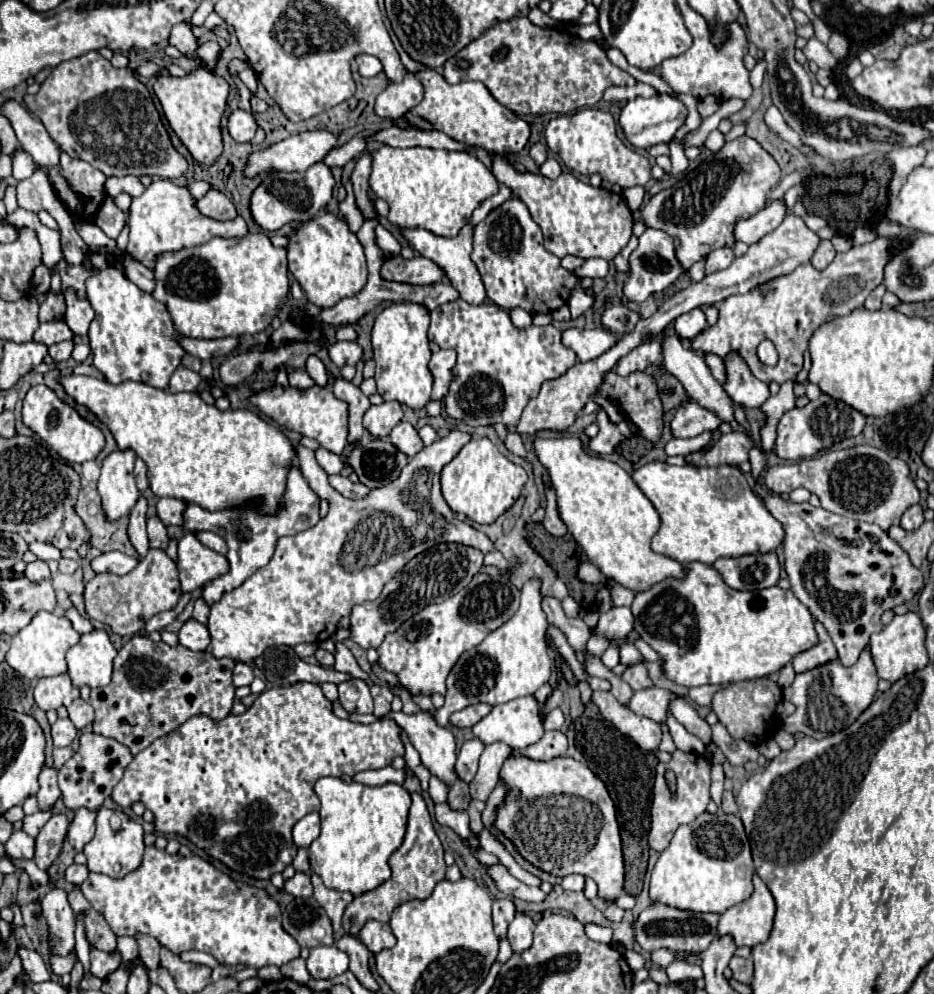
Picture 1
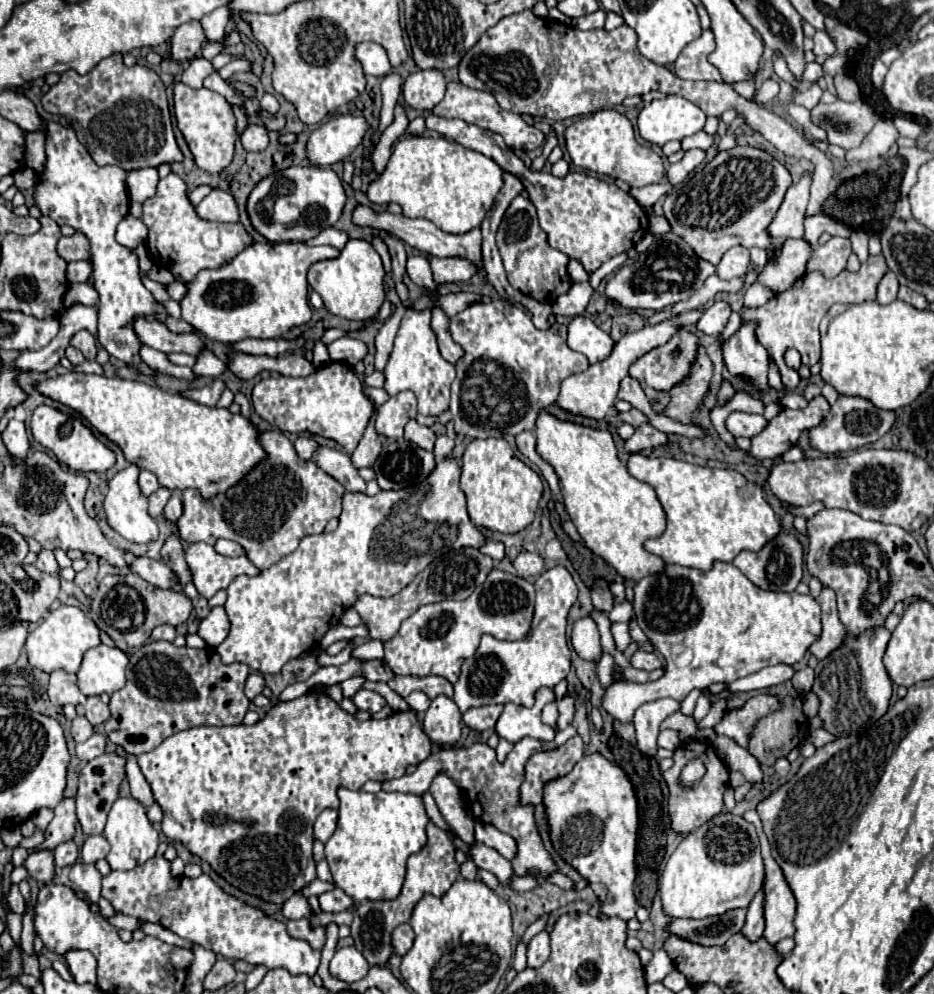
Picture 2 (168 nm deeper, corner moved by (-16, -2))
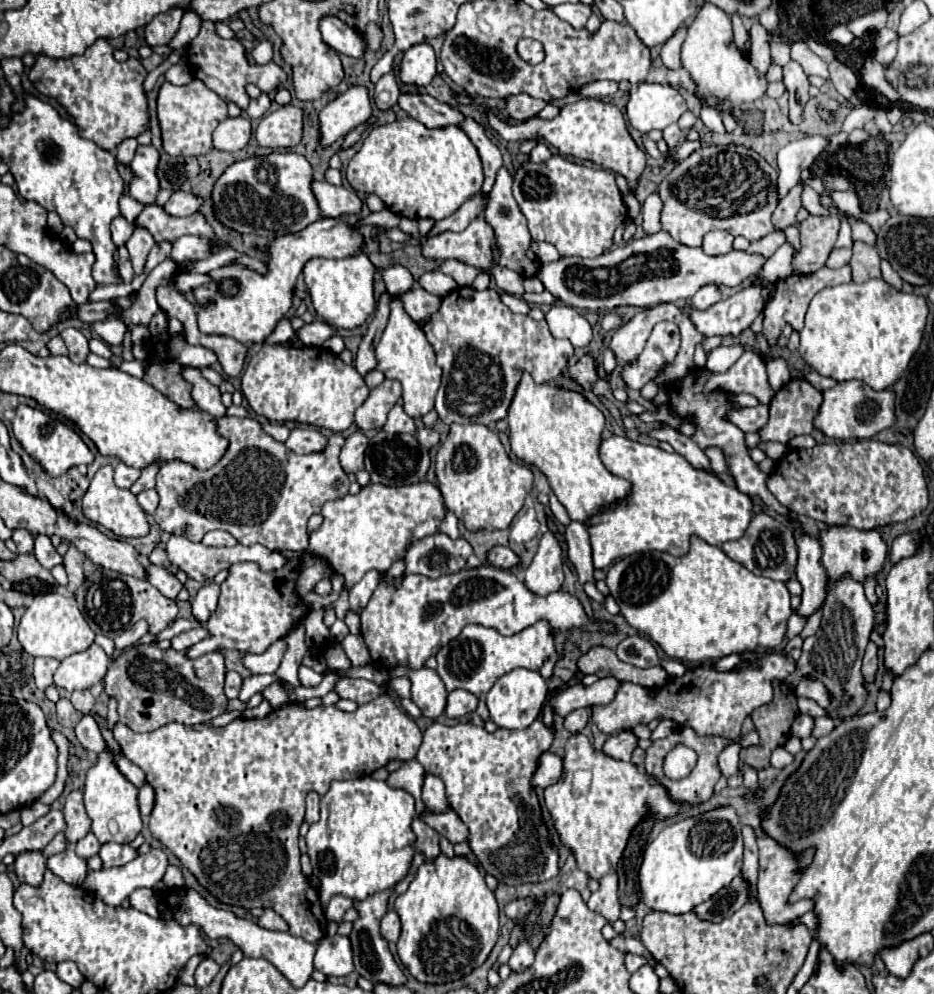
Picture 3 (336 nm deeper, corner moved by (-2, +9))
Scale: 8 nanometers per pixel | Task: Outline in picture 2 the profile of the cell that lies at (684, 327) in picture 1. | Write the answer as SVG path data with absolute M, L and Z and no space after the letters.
M716 302L716 304L712 304L712 306L706 308L706 312L702 314L702 318L698 320L696 326L704 334L718 336L724 330L728 318L730 318L730 312L732 310L730 310L730 306L726 302Z

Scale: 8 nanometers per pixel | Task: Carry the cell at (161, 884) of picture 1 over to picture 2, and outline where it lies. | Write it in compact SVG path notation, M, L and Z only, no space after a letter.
M154 856L146 864L136 866L134 870L128 872L110 872L102 880L102 896L112 904L116 912L122 912L126 916L134 916L138 922L154 922L160 924L180 938L192 940L194 944L200 944L206 950L212 950L216 954L222 954L224 958L230 960L244 960L252 966L266 966L266 968L286 968L292 974L308 974L314 976L320 964L320 952L308 946L308 942L300 942L292 938L286 932L286 926L282 922L274 922L268 918L262 910L248 906L246 902L230 896L224 892L208 874L202 874L198 878L188 878L188 876L172 876L170 872L170 862L164 856Z

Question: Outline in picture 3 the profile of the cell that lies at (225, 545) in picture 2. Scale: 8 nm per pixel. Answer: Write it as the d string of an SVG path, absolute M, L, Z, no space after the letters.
M210 531L210 533L206 533L204 535L204 539L202 539L202 543L204 545L236 545L238 541L228 533L228 531Z

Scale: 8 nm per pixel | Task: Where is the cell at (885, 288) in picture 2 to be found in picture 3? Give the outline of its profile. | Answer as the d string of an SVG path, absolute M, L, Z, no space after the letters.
M854 243L854 255L850 259L850 267L854 283L864 283L868 279L880 277L880 255L876 247L870 247L866 243Z

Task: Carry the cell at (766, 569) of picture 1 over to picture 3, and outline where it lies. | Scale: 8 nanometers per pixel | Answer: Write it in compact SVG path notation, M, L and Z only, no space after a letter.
M758 513L752 517L746 533L736 539L736 541L726 541L722 545L722 551L738 561L740 565L744 565L748 571L752 571L754 575L762 575L762 577L770 577L776 581L788 581L790 577L794 577L796 573L796 541L794 541L794 533L788 525L780 523L778 519L766 515L766 513Z

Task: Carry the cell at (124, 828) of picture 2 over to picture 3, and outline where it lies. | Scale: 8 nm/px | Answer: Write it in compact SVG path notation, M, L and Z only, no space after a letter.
M110 751L98 753L96 763L86 773L84 805L88 817L92 819L92 833L100 843L108 843L108 841L130 843L140 833L142 819L140 819L136 797L138 797L138 789L120 773L114 755Z

